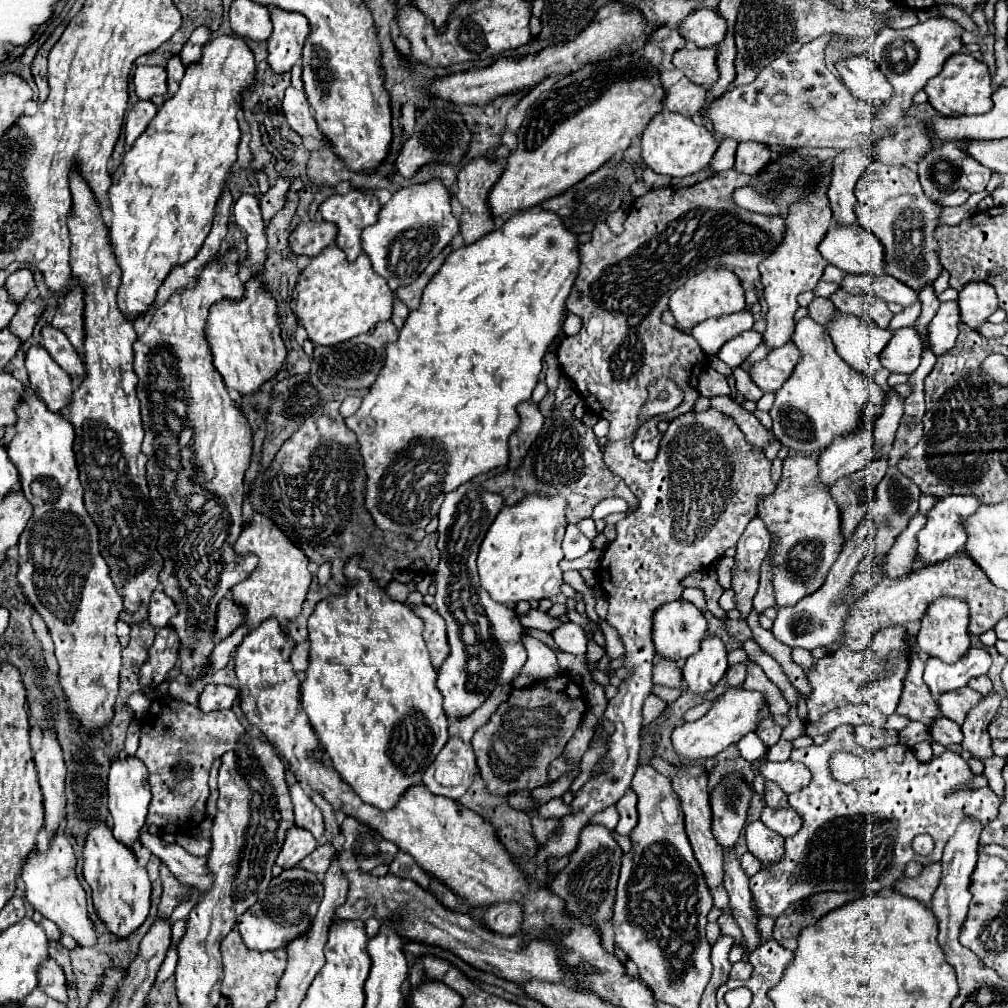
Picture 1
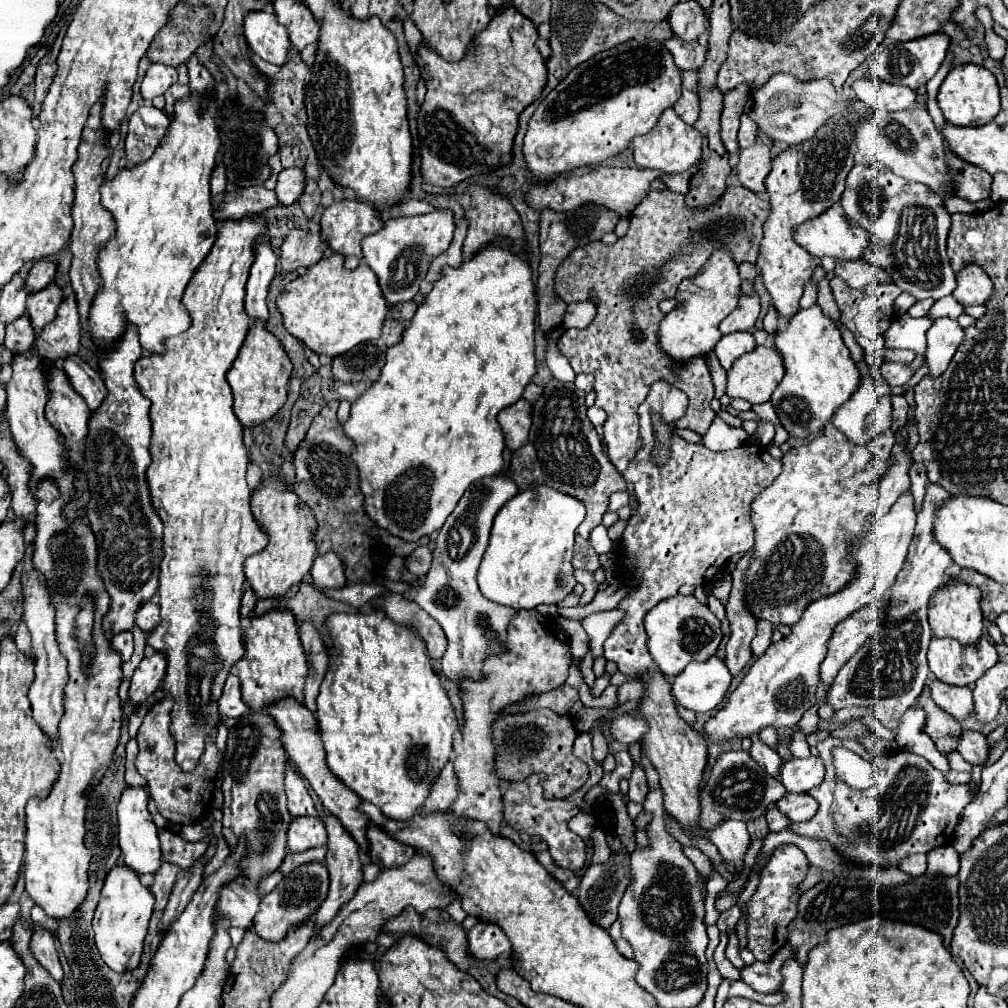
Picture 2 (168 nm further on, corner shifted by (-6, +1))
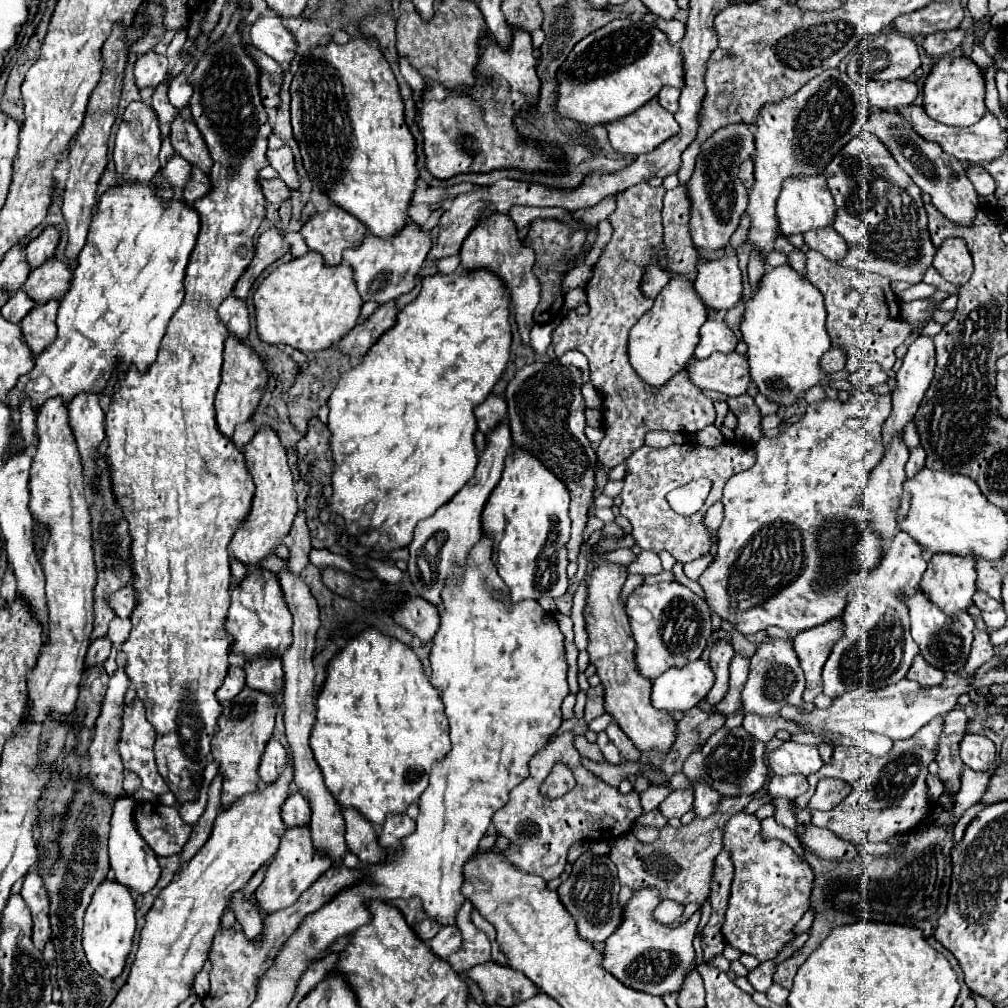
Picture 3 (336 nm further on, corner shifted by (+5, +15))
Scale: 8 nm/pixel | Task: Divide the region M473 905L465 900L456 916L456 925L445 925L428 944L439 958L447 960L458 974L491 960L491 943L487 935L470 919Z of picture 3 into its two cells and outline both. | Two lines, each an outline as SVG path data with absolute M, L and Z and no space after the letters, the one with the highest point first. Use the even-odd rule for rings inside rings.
M465 900L454 917L456 927L463 937L463 945L459 951L447 958L447 962L460 975L469 972L475 965L491 960L492 957L491 943L487 935L471 922L472 909L471 901Z
M445 925L429 942L429 947L439 958L447 960L447 958L461 949L463 945L463 937L461 931L456 925Z

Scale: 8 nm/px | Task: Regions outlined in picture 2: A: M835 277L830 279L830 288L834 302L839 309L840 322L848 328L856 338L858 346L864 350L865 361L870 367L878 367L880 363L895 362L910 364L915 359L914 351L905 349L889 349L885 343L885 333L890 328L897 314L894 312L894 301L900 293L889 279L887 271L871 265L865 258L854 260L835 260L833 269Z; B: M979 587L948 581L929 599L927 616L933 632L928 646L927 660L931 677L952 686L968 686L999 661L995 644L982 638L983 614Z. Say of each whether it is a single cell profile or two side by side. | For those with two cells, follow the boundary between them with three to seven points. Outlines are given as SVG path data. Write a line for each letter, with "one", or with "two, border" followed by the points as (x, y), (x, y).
A: two, border (836, 276), (854, 288), (861, 288), (873, 281), (891, 283)
B: two, border (933, 636), (953, 637), (964, 645), (969, 645), (978, 638), (981, 638)

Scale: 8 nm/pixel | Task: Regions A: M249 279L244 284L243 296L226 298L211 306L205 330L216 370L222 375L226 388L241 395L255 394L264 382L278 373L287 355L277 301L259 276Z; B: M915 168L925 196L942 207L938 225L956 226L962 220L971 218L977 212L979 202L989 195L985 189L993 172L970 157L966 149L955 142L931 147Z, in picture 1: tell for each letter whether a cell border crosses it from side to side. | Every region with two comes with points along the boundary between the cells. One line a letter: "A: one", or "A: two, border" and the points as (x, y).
A: one
B: two, border (984, 190), (976, 191), (961, 205), (945, 205), (942, 207)

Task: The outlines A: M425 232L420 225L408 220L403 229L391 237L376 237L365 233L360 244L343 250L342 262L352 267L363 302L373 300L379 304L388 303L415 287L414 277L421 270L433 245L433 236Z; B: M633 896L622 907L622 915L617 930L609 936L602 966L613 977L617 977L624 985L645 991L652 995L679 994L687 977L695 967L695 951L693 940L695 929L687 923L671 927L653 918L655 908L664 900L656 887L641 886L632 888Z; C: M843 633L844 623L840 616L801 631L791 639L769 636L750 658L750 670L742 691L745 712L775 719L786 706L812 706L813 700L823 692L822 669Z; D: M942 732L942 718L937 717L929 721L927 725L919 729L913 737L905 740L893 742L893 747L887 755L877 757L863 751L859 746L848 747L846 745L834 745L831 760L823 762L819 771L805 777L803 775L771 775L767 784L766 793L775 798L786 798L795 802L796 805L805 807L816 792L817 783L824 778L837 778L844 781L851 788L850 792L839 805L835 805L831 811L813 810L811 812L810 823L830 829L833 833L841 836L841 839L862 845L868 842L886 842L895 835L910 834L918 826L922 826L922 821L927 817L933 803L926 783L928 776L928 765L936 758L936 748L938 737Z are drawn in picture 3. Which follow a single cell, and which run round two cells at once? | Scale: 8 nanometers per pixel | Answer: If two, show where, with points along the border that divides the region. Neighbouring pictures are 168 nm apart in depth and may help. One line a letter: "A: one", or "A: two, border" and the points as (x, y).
A: one
B: one
C: two, border (791, 638), (805, 677), (805, 686), (802, 692), (802, 701), (805, 705)
D: two, border (807, 777), (806, 791), (793, 801)

